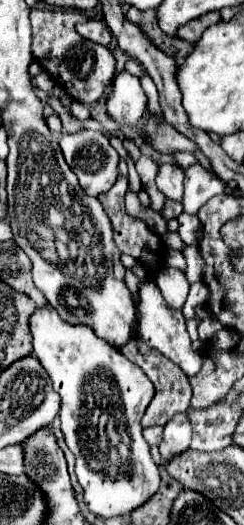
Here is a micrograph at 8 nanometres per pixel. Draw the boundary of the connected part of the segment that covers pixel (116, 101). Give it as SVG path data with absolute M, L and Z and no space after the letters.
M127 71L119 73L113 81L113 91L107 101L109 115L117 123L127 123L133 127L143 117L145 105L147 105L147 97L141 89L139 77L129 75Z

